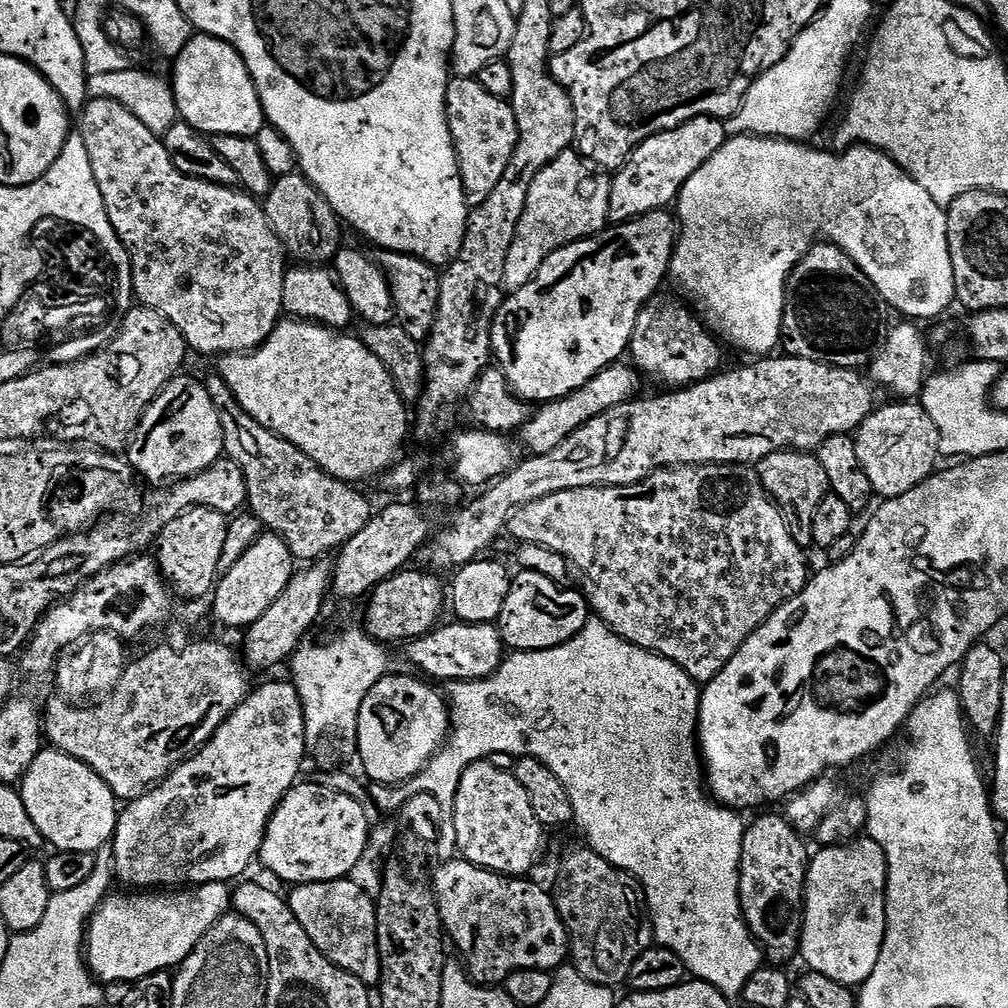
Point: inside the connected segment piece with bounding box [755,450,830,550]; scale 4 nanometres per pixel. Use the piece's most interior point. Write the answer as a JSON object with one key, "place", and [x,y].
{"place":[794,479]}

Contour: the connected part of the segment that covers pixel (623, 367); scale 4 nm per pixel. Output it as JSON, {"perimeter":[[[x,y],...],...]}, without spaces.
{"perimeter":[[[617,362],[609,368],[603,368],[598,375],[590,378],[590,382],[586,382],[586,386],[574,390],[561,400],[541,403],[537,407],[540,409],[537,412],[535,409],[524,421],[523,427],[519,429],[518,436],[523,447],[534,456],[550,454],[550,450],[554,450],[562,442],[566,442],[566,438],[570,438],[570,434],[574,434],[574,430],[586,426],[586,422],[590,422],[590,418],[598,418],[598,414],[619,404],[626,404],[633,399],[639,393],[636,391],[640,388],[640,380],[642,381],[641,373],[631,363]]]}

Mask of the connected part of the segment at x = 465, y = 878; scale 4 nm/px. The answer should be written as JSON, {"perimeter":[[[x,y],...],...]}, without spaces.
{"perimeter":[[[448,858],[443,861],[444,865],[437,870],[436,876],[434,872],[434,891],[436,893],[436,905],[440,907],[440,920],[444,923],[444,931],[447,939],[454,947],[460,951],[459,959],[462,961],[463,967],[466,969],[472,983],[481,986],[500,986],[511,972],[517,972],[519,968],[522,970],[542,970],[543,972],[552,972],[561,967],[569,959],[570,949],[568,947],[568,931],[562,922],[562,918],[558,914],[556,904],[552,900],[552,892],[544,889],[542,885],[535,884],[532,878],[513,878],[510,876],[502,876],[498,872],[487,872],[485,868],[476,868],[469,860],[463,858]]]}

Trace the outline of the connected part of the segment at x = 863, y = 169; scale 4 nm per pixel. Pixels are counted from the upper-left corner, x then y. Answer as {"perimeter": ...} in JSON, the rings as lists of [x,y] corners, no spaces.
{"perimeter":[[[747,134],[733,135],[725,139],[723,146],[685,182],[678,197],[680,216],[678,212],[678,235],[676,249],[672,252],[670,280],[673,280],[685,292],[683,295],[690,301],[696,315],[717,337],[725,341],[728,339],[734,347],[741,348],[744,352],[753,352],[753,357],[756,358],[767,357],[781,347],[784,327],[784,291],[788,285],[788,276],[794,270],[794,266],[799,264],[801,258],[819,240],[836,244],[844,249],[844,253],[864,271],[866,278],[870,278],[870,282],[879,290],[884,301],[888,303],[889,309],[896,311],[897,308],[904,315],[901,317],[911,318],[916,322],[932,320],[935,316],[942,315],[948,307],[953,307],[956,299],[954,266],[948,245],[948,214],[941,204],[934,202],[934,198],[930,198],[930,194],[926,194],[926,190],[918,186],[915,178],[898,167],[886,153],[870,148],[867,144],[845,147],[840,150],[844,152],[838,153],[837,156],[832,152],[819,152],[816,148],[807,148],[808,146],[807,143],[794,140]]]}

